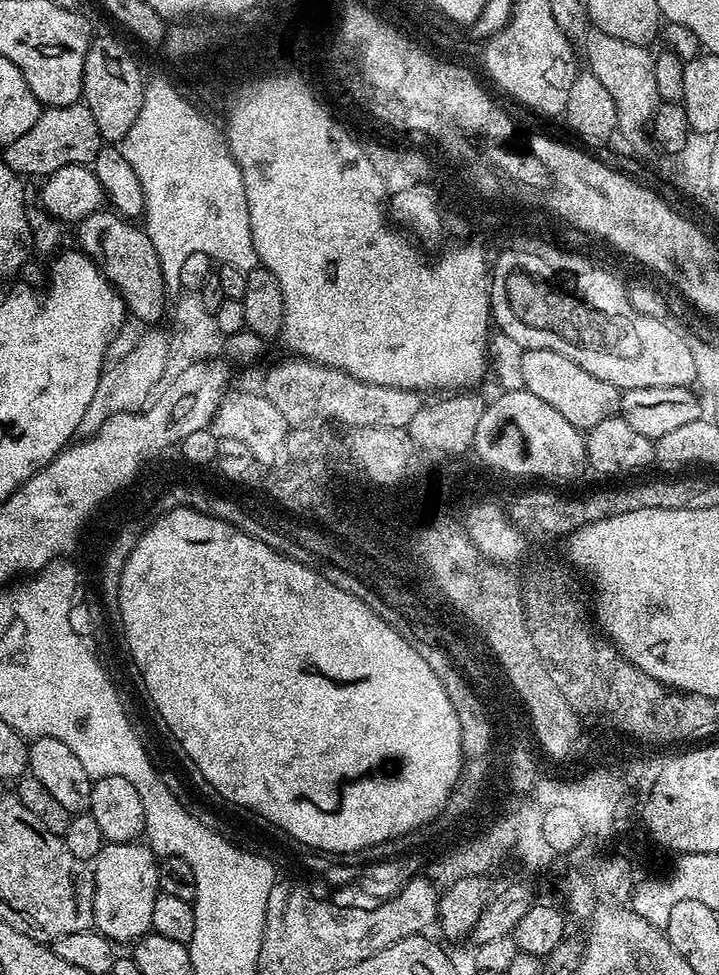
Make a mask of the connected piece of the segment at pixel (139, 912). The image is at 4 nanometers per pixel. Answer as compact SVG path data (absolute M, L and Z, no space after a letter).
M139 839L117 844L104 842L95 856L91 873L96 883L92 919L95 931L117 945L127 940L136 942L147 935L154 918L154 898L162 891L162 868L157 853Z

